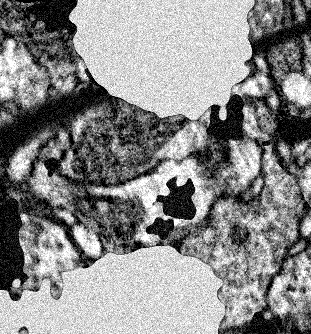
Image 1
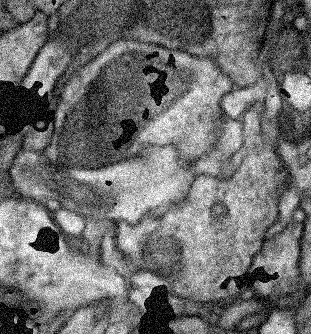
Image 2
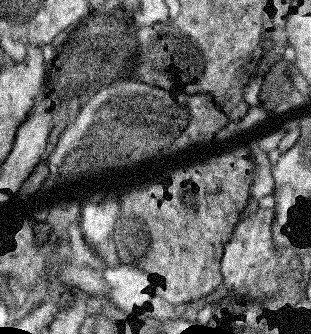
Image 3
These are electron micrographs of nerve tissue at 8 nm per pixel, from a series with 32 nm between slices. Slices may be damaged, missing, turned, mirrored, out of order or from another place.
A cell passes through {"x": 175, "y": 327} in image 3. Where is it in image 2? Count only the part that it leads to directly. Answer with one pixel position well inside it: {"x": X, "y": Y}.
{"x": 185, "y": 326}

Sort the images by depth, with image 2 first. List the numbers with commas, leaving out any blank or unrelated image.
2, 1, 3

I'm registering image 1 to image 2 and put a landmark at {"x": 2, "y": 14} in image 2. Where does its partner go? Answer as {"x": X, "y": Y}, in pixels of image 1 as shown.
{"x": 44, "y": 90}

